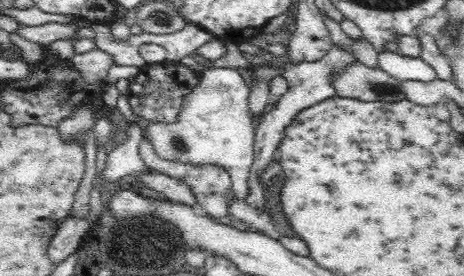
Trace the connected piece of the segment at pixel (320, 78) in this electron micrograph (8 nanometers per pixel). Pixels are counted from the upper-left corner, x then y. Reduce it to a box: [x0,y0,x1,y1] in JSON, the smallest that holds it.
[254,45,361,155]

